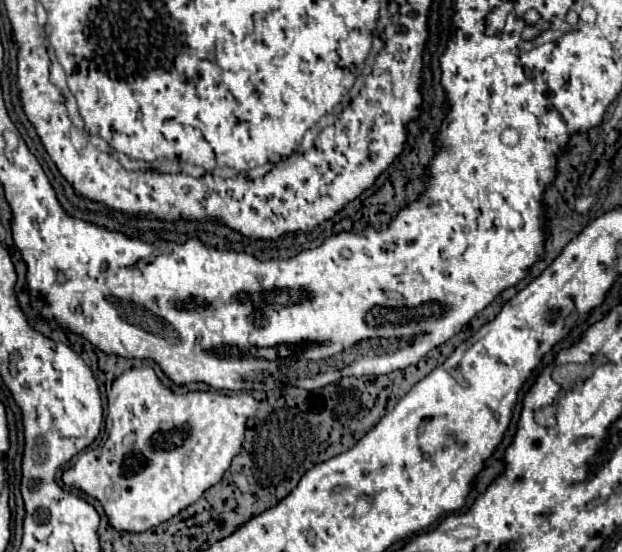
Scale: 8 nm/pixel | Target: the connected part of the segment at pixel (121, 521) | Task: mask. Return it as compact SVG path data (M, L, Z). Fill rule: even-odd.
M131 368L127 372L123 372L115 382L113 382L113 388L111 388L111 394L107 396L109 398L109 408L107 408L107 418L105 418L105 430L107 430L107 440L95 448L95 450L85 450L79 454L77 462L67 468L63 472L63 484L65 486L75 486L77 490L85 492L87 496L95 498L101 502L107 518L109 518L109 526L117 532L145 532L149 528L155 528L163 522L167 522L169 518L177 516L181 510L185 510L187 506L191 506L193 502L199 500L199 496L211 488L213 484L217 484L221 480L221 476L225 474L225 470L229 468L233 456L241 450L241 444L243 444L243 432L245 432L245 422L255 414L257 406L255 406L255 400L251 396L245 396L245 394L239 394L239 396L227 396L227 394L219 394L219 392L187 392L187 394L173 394L171 390L167 390L159 378L155 376L155 372L151 368Z

